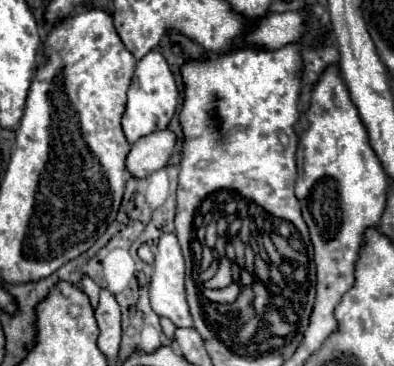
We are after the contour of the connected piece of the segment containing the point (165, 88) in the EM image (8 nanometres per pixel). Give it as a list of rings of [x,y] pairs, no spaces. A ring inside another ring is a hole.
[[[150,51],[148,55],[144,55],[138,61],[134,77],[130,81],[128,105],[126,105],[126,113],[122,117],[122,127],[124,127],[126,139],[130,143],[136,143],[144,135],[166,129],[176,111],[176,103],[178,103],[178,89],[176,89],[176,81],[174,81],[170,67],[158,51]]]

